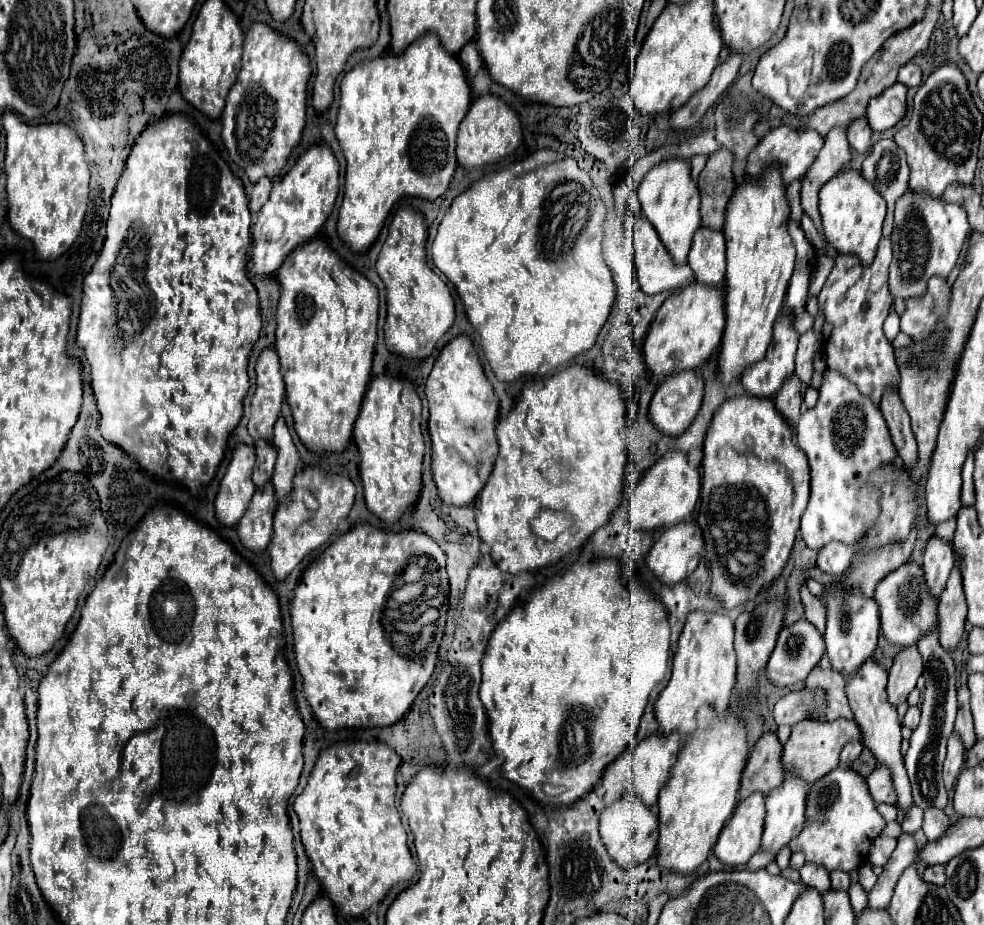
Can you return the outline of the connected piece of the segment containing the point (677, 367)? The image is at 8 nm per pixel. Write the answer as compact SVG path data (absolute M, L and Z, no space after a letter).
M692 283L686 289L672 293L658 309L644 337L642 355L646 369L658 377L668 377L684 369L698 369L714 355L716 347L720 345L724 323L724 293L720 289Z

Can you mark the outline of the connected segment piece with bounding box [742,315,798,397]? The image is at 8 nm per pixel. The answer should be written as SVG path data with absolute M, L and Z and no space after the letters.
M780 315L764 361L758 361L742 375L744 389L756 397L774 397L784 379L794 375L796 349L798 335L792 329L792 319L790 315Z

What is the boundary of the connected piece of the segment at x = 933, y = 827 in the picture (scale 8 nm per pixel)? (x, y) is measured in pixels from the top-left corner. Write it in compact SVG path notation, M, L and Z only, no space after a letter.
M926 807L924 809L922 829L924 829L928 841L940 839L940 835L944 835L944 831L946 831L948 825L950 823L948 823L948 817L946 817L944 809L938 809L938 807Z

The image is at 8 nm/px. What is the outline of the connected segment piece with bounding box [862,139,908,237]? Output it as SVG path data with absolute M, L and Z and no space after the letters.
M878 139L872 145L868 157L864 159L862 175L864 175L866 181L870 181L874 185L874 189L888 203L888 215L886 215L886 221L884 221L884 235L888 237L892 233L892 227L894 227L894 205L896 205L896 199L900 199L900 195L904 195L908 191L908 163L906 163L904 149L898 147L894 139Z

